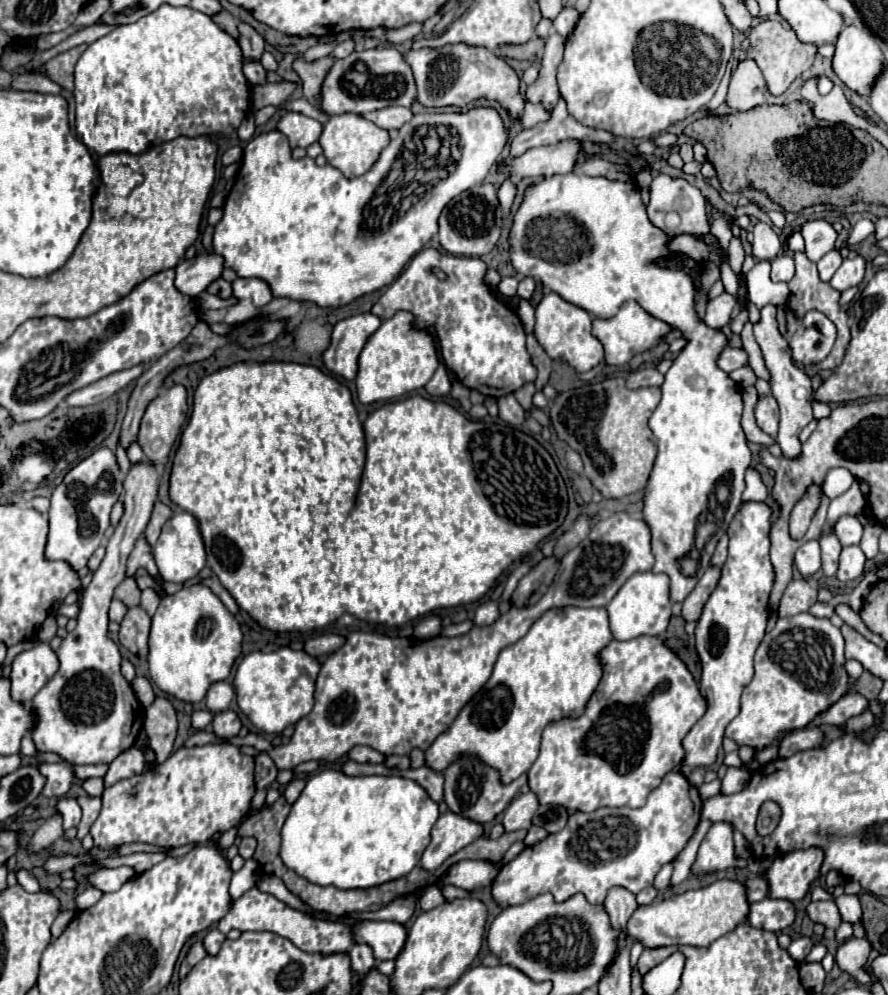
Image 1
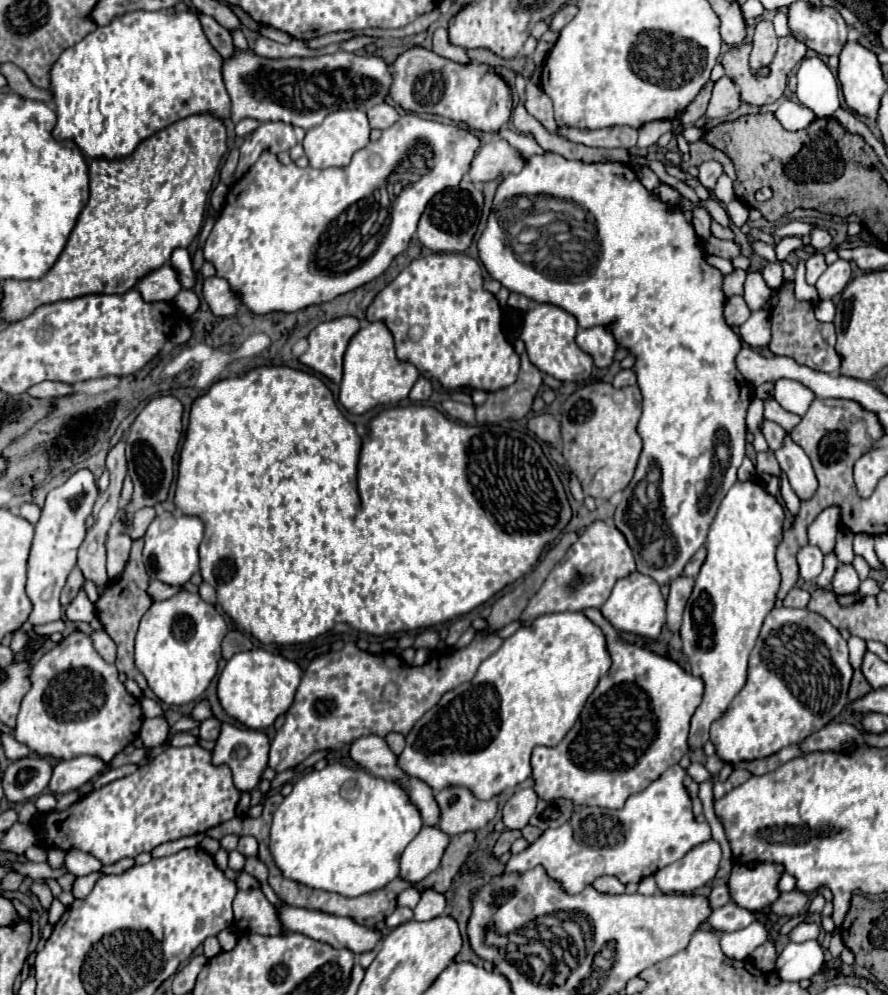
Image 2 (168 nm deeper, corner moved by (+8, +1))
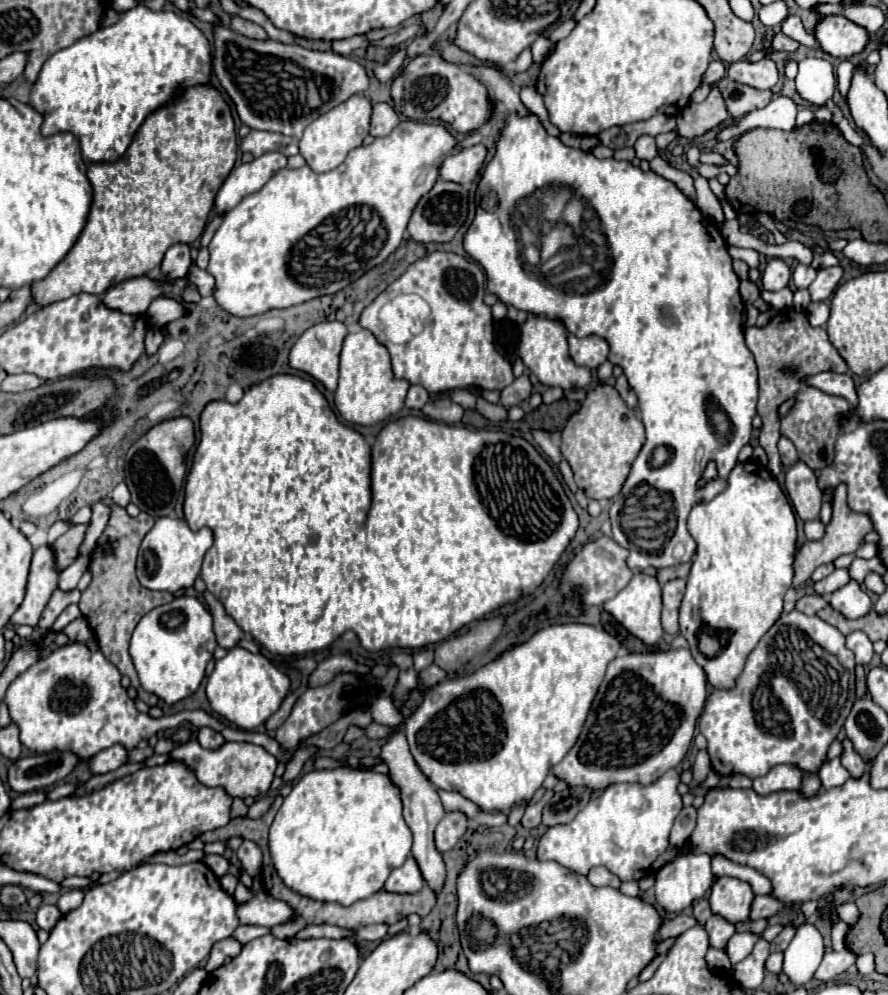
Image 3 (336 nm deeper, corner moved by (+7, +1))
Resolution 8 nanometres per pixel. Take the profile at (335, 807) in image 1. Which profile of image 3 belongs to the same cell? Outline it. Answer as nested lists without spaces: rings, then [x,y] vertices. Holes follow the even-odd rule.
[[[348,767],[320,769],[302,775],[270,827],[270,855],[284,883],[300,895],[318,901],[336,901],[340,905],[352,905],[380,891],[390,871],[400,867],[410,855],[410,841],[412,833],[402,817],[400,793],[388,777]]]

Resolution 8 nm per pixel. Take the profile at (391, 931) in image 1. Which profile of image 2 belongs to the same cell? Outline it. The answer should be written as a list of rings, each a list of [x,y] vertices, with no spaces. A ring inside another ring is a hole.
[[[287,903],[275,905],[275,913],[277,913],[281,925],[285,925],[291,933],[301,933],[301,935],[307,935],[311,939],[325,941],[325,943],[329,943],[333,947],[347,947],[355,955],[359,955],[363,951],[371,951],[377,945],[377,941],[381,939],[381,935],[375,929],[357,925],[355,921],[349,921],[349,917],[333,917],[329,913],[321,913],[321,911],[313,911],[313,909],[303,909],[303,907],[293,907],[293,905],[287,905]]]

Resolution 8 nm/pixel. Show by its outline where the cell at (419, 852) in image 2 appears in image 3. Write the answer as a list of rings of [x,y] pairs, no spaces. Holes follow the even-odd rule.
[[[408,857],[404,865],[394,869],[384,885],[386,891],[392,893],[416,893],[424,887],[426,881],[422,881],[422,873],[418,873],[418,865],[414,865],[414,857]]]

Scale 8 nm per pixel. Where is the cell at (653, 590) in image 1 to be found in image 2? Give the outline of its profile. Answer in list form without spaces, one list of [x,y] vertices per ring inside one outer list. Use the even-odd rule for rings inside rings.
[[[633,571],[631,575],[627,575],[627,577],[623,577],[615,583],[609,599],[601,607],[601,613],[619,631],[627,631],[627,633],[635,633],[635,635],[641,635],[641,637],[657,639],[661,629],[663,629],[663,623],[665,623],[665,599],[659,591],[657,581],[653,581],[649,575]]]

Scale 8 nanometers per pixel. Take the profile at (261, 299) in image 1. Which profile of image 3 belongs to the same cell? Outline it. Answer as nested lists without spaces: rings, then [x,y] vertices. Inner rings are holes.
[[[192,265],[190,273],[188,273],[188,279],[184,277],[184,279],[178,279],[174,283],[180,285],[180,287],[184,287],[188,281],[198,287],[198,291],[200,291],[202,297],[214,297],[214,277],[210,277],[208,271],[202,271],[196,265]]]

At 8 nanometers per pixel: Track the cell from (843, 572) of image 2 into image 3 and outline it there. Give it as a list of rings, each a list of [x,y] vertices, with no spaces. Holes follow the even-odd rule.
[[[850,579],[844,587],[836,589],[830,597],[830,605],[840,611],[844,617],[848,619],[858,619],[858,617],[864,617],[870,607],[872,607],[872,601],[870,597],[862,591],[860,583],[856,579]]]

